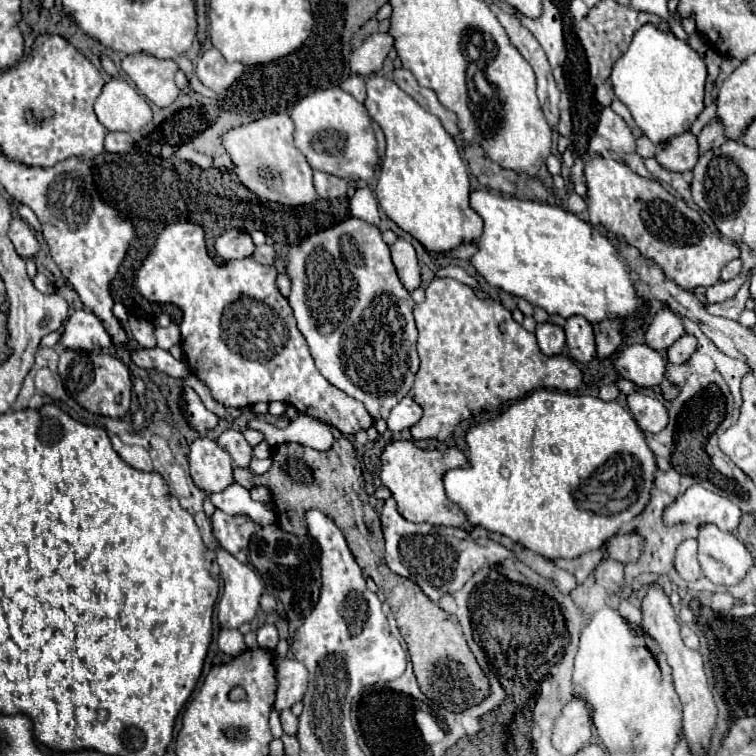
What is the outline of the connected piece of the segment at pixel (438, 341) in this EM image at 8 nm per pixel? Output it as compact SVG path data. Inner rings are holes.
M435 277L427 291L427 299L421 305L415 305L413 315L419 329L417 351L421 357L421 367L415 375L413 389L409 395L421 405L423 417L417 425L411 427L413 439L437 439L447 441L455 435L455 429L463 421L471 421L473 417L485 411L499 411L505 403L523 399L527 393L535 389L559 389L573 391L581 385L579 367L561 355L543 355L533 333L523 329L501 303L485 299L481 301L475 291L457 279L451 277Z

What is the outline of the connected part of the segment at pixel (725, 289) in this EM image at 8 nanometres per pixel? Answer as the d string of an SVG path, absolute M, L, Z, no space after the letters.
M739 275L737 279L731 279L729 283L719 283L719 285L709 287L709 289L707 289L707 303L709 303L709 301L711 301L711 303L719 303L719 301L725 301L725 299L733 297L745 279L747 279L745 275Z

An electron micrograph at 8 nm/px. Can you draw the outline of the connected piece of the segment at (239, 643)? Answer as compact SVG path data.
M221 629L217 641L219 641L219 649L231 657L237 657L247 649L243 641L243 633L239 629Z

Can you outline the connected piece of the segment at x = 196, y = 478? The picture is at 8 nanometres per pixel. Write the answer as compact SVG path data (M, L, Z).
M199 437L189 445L189 467L193 483L207 493L223 491L233 483L231 455L213 439Z

